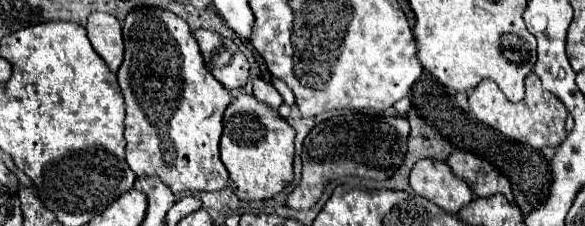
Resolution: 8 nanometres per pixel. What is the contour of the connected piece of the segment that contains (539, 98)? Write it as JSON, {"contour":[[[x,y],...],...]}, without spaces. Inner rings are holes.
{"contour":[[[530,73],[526,77],[526,97],[518,103],[512,103],[508,101],[502,91],[498,89],[498,85],[490,79],[484,79],[470,95],[468,95],[468,105],[470,105],[470,113],[498,129],[500,133],[504,133],[506,137],[514,139],[514,141],[520,141],[520,143],[528,143],[530,147],[534,149],[542,149],[542,147],[560,147],[562,141],[566,139],[566,129],[564,129],[564,123],[566,123],[566,117],[568,117],[568,111],[566,107],[562,105],[560,99],[556,99],[552,93],[548,91],[542,91],[542,83],[538,79],[536,73]]]}

